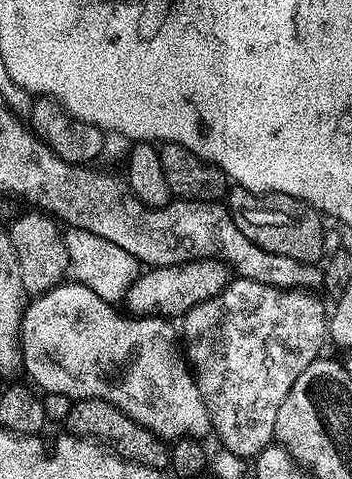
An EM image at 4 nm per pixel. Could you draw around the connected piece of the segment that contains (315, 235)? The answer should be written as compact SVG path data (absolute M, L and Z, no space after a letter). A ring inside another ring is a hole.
M233 185L227 191L227 208L230 217L244 237L267 253L282 254L293 257L303 263L316 264L321 255L321 246L325 243L325 227L321 212L316 211L310 203L298 199L289 199L285 211L272 203L269 197L262 197L253 193L247 197L246 191L241 186ZM270 199L270 200L269 200Z

